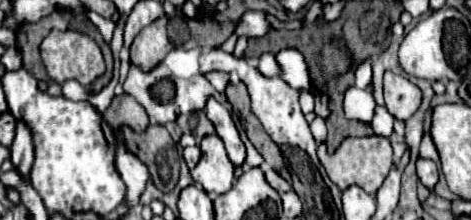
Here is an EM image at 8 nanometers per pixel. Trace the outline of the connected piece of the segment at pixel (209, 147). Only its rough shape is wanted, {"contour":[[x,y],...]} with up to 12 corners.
{"contour":[[217,135],[201,141],[191,177],[211,197],[227,193],[235,167]]}

